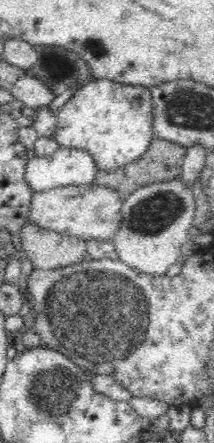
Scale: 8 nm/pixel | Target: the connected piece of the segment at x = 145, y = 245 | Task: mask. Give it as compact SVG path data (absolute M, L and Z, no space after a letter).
M181 178L135 190L123 202L119 230L112 239L118 258L143 275L164 276L169 266L176 265L180 249L190 240L195 208L192 189L186 187Z

